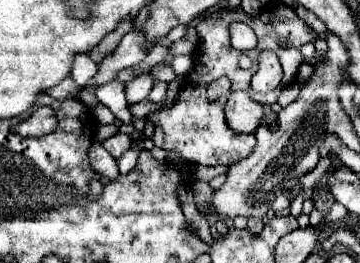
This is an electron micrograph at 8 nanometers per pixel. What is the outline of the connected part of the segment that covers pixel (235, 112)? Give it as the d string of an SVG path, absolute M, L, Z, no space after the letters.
M231 91L229 101L225 103L227 123L237 133L255 133L263 119L261 103L253 101L245 91Z

